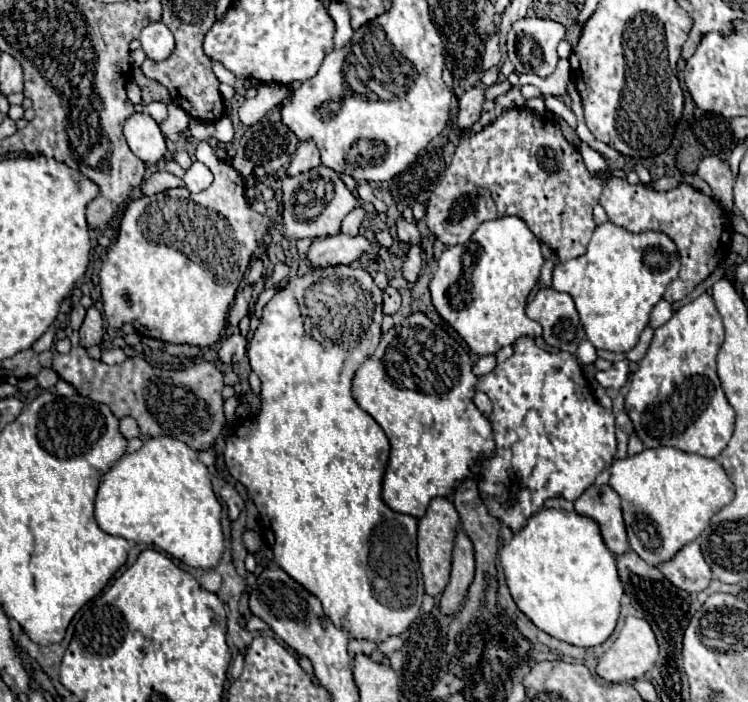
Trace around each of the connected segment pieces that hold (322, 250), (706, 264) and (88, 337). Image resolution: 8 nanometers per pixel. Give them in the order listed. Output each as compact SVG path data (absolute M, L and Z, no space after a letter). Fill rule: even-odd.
M336 234L328 238L314 240L312 246L306 252L306 260L312 268L324 268L324 266L340 266L340 264L352 264L354 260L364 254L368 248L368 240L364 236L346 236Z
M610 178L602 190L600 204L604 206L608 220L626 228L628 232L664 232L672 242L676 244L680 252L680 274L676 280L672 280L666 286L664 300L676 302L688 296L702 280L706 280L720 260L726 256L730 246L730 222L720 208L718 202L714 202L710 196L702 194L700 190L692 188L690 184L680 184L678 188L670 192L654 192L646 188L644 184L632 186L624 178Z
M92 306L86 312L86 318L82 322L80 328L80 344L92 346L92 344L100 344L102 342L102 334L104 334L104 322L102 322L102 314Z

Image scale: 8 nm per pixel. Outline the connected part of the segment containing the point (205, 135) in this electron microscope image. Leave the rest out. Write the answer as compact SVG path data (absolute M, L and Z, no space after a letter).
M190 120L190 136L196 140L210 140L214 132L214 124L212 122L204 122L204 120Z

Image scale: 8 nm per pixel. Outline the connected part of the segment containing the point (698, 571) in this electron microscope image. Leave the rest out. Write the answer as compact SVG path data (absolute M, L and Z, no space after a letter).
M696 542L686 544L670 562L660 566L660 572L680 590L702 592L710 586L710 566L706 564Z

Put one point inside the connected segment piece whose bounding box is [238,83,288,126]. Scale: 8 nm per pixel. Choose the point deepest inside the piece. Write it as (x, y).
(271, 95)

